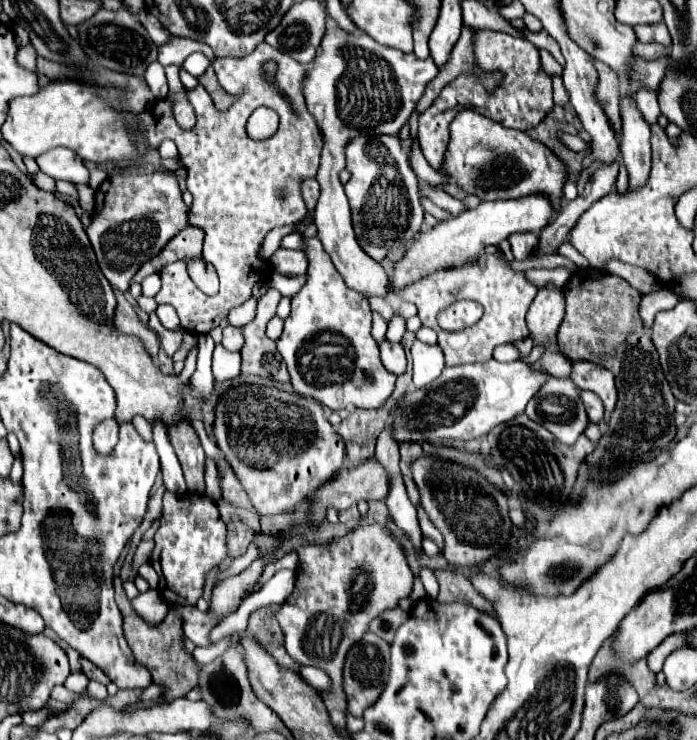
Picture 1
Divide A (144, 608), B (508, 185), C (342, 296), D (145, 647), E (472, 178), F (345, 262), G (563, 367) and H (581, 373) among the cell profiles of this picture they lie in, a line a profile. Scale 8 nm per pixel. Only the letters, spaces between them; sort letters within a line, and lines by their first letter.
A
B E
C
D
F
G
H

